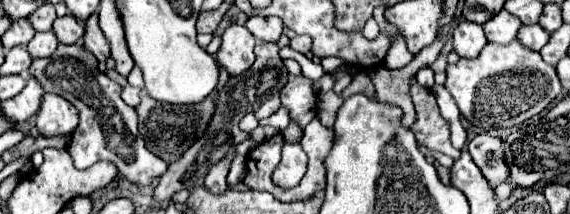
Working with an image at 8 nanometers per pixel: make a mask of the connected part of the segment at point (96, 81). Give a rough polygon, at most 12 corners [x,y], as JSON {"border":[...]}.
{"border":[[58,44],[30,74],[78,108],[68,152],[140,188],[168,164],[146,150],[122,86],[82,44]]}

